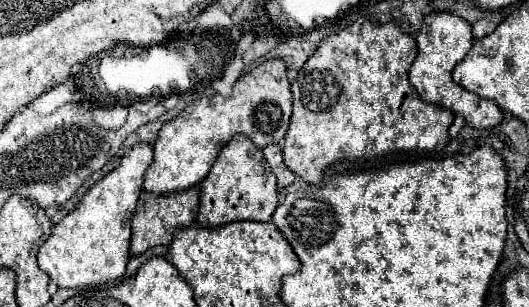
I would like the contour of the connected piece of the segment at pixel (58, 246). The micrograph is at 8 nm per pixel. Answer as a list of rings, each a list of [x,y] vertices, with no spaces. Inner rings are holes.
[[[135,144],[119,166],[93,184],[73,212],[53,226],[51,236],[43,242],[37,254],[37,264],[49,274],[57,288],[93,288],[125,274],[129,262],[131,214],[135,212],[141,194],[143,174],[153,162],[153,148],[149,144]]]

